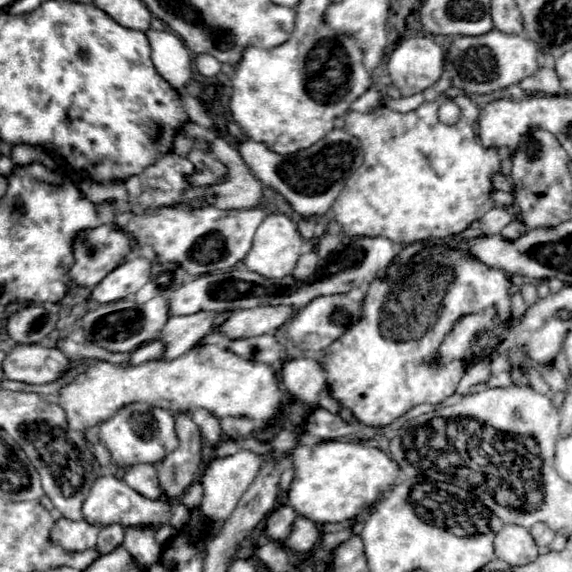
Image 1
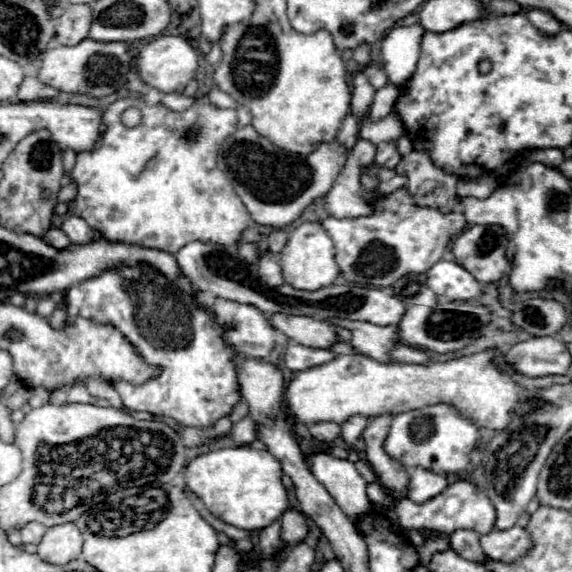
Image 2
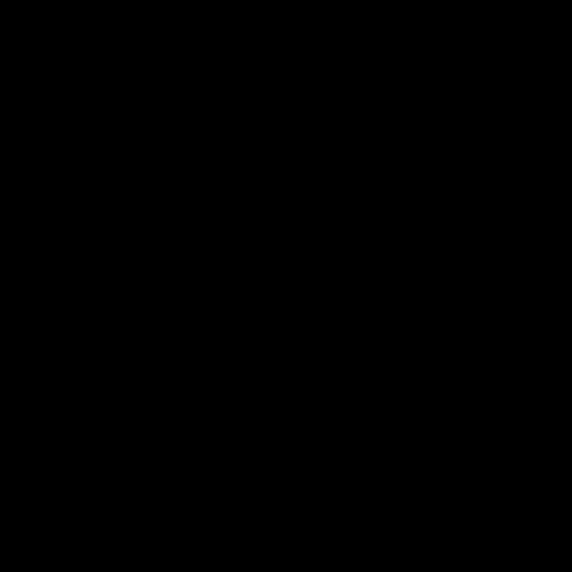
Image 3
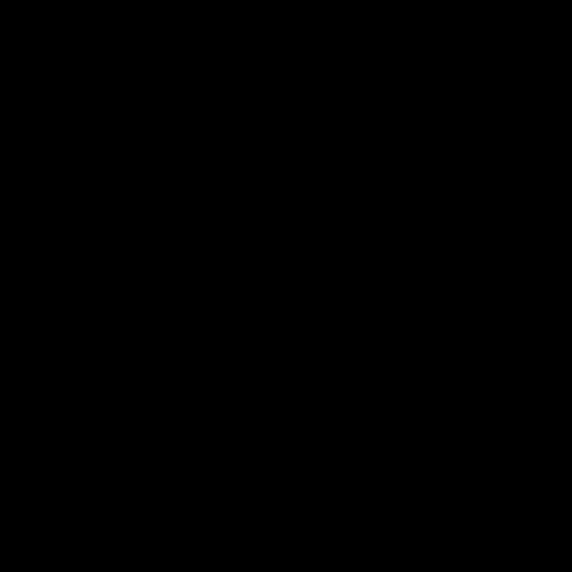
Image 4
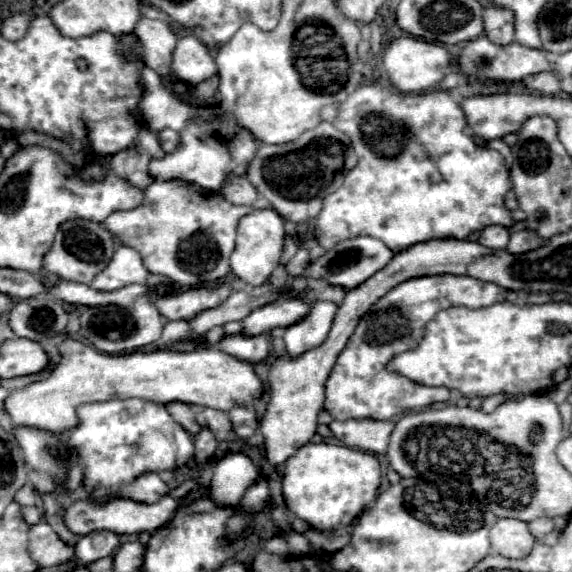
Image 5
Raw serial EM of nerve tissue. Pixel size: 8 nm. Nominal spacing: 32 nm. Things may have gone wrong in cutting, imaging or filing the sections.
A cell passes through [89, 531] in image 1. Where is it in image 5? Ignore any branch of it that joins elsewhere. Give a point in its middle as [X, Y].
[47, 548]

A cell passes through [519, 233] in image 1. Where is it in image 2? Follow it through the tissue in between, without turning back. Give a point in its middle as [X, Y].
[55, 238]

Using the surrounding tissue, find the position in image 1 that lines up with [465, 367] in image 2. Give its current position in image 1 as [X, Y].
[101, 369]

